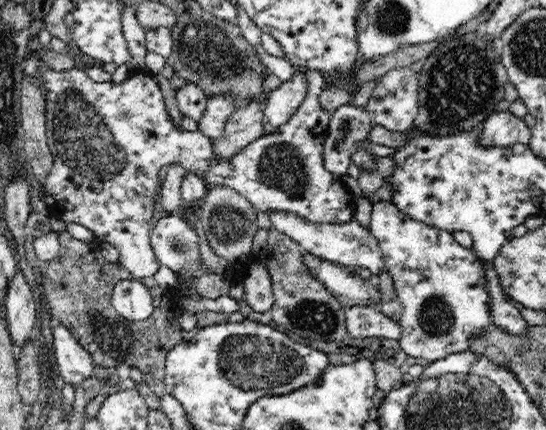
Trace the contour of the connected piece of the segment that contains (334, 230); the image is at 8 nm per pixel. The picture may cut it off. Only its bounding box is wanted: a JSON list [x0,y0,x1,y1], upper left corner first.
[269,213,385,279]

